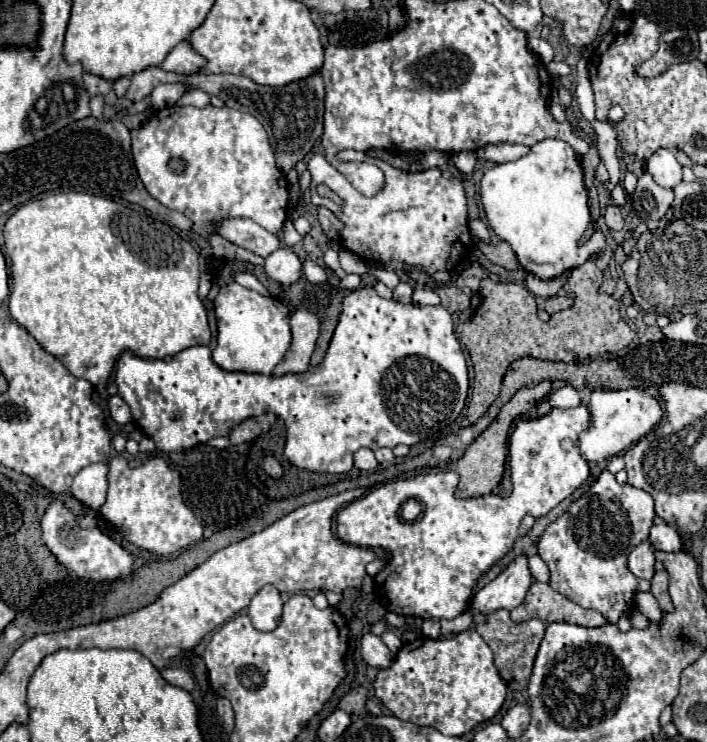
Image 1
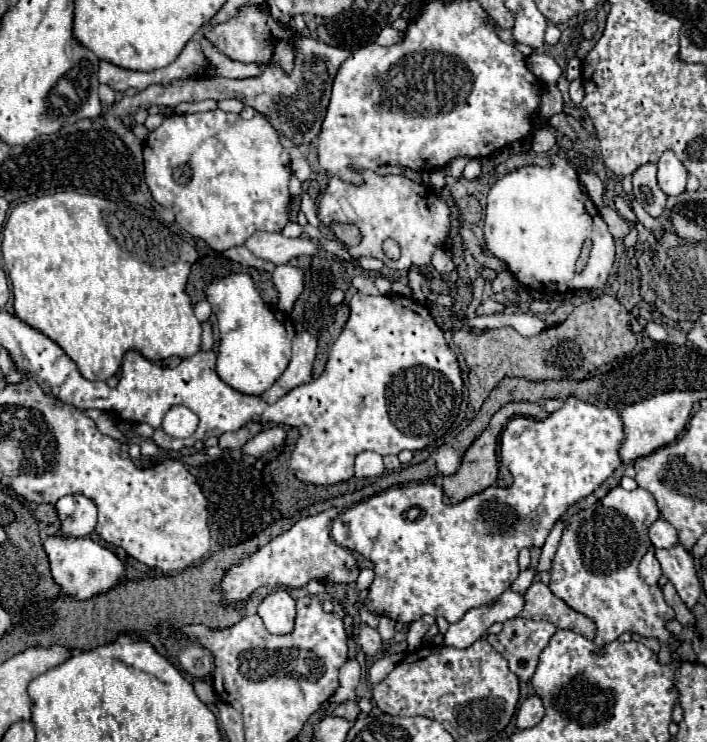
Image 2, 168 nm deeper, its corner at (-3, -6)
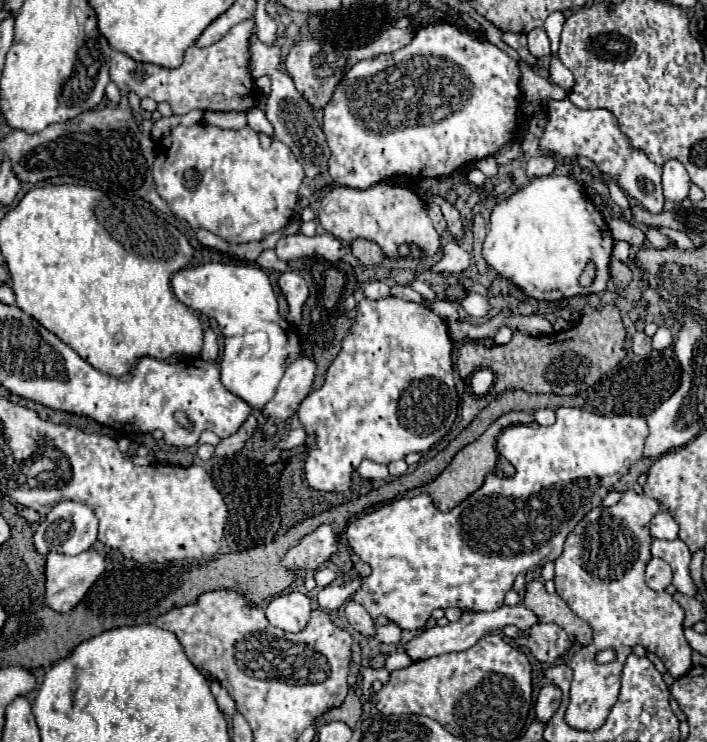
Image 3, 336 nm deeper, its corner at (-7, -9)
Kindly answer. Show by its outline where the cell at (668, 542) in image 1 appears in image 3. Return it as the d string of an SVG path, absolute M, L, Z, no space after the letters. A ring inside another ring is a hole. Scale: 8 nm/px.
M666 510L658 512L650 522L650 534L654 538L662 538L662 540L676 540L678 538L678 524L676 524L674 516Z

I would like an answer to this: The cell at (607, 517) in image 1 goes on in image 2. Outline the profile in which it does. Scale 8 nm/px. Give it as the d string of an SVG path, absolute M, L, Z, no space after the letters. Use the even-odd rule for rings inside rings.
M618 485L596 501L594 507L570 517L562 531L550 567L550 589L596 623L596 643L610 643L624 631L630 631L670 643L672 651L678 647L672 641L672 633L664 629L664 621L674 617L674 611L666 605L660 587L648 587L638 577L638 561L652 545L648 529L654 521L658 521L656 499L644 489L626 491Z

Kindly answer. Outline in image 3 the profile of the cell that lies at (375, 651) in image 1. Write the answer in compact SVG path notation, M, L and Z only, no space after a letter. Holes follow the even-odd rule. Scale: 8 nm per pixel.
M354 600L346 602L344 608L344 616L350 622L350 626L354 630L358 630L364 636L374 636L374 620L370 618L370 614L366 612L366 608L362 604L356 604Z

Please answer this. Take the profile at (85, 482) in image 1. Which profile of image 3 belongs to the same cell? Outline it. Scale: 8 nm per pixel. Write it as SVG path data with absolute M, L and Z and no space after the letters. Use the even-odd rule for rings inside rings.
M60 502L46 514L46 518L40 520L34 532L34 546L40 554L60 552L66 556L76 556L80 552L90 550L90 546L96 542L96 532L98 532L98 520L86 504Z

